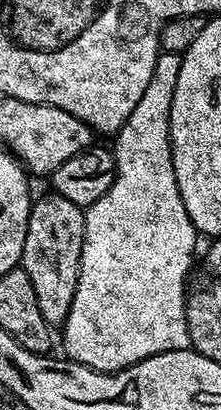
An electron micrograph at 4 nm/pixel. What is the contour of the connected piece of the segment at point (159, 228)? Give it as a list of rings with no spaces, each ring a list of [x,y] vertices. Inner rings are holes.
[[[160,53],[154,64],[153,80],[149,80],[145,96],[137,100],[137,108],[129,112],[119,133],[114,135],[113,184],[99,202],[86,207],[83,215],[85,232],[77,292],[69,316],[61,327],[62,353],[72,362],[80,362],[103,374],[114,374],[116,370],[124,370],[146,358],[186,350],[191,345],[185,287],[197,231],[193,220],[189,220],[189,212],[185,212],[185,200],[181,200],[177,188],[169,132],[169,108],[173,104],[173,88],[177,88],[177,72],[181,72],[181,58],[178,54]]]

